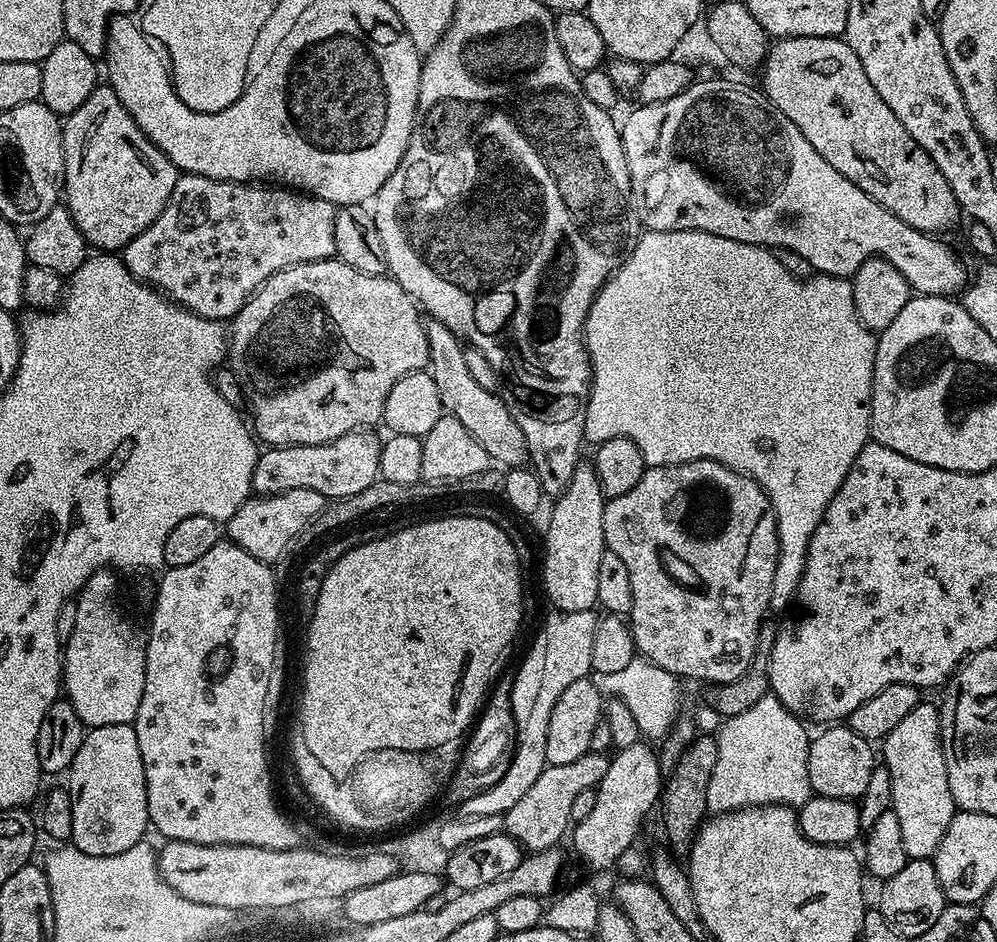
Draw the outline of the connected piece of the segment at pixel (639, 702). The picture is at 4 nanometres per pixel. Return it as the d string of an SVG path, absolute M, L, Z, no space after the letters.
M637 658L630 661L623 670L611 674L595 674L591 679L605 697L617 696L619 700L626 702L645 741L655 742L654 740L662 739L671 730L672 723L680 712L681 681L649 660Z

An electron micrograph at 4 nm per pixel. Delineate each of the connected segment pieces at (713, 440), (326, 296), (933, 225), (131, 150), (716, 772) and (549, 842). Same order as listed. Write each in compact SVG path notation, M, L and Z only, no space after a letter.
M690 228L681 232L645 231L628 253L628 259L601 286L584 323L584 347L587 348L588 359L592 362L592 392L588 395L584 423L585 441L598 445L606 438L630 438L630 442L634 442L634 446L642 450L642 458L647 467L713 460L722 462L722 466L730 466L735 472L758 482L776 511L780 553L774 570L770 608L773 613L780 612L788 603L793 603L800 588L810 538L814 530L818 530L818 522L822 522L826 506L830 506L838 486L842 486L846 474L850 474L854 458L858 458L864 445L869 443L876 341L874 333L860 321L860 315L854 306L851 279L813 274L806 280L799 280L782 266L775 251L759 244L731 240L728 236L694 232Z
M338 258L330 260L311 260L305 264L292 264L288 268L283 268L278 274L274 274L268 279L265 284L257 290L246 302L246 306L242 306L242 310L237 316L233 316L230 321L230 343L228 346L228 354L226 357L227 363L230 365L233 377L238 381L239 387L246 390L248 388L248 400L252 403L252 420L250 416L250 427L257 439L265 445L281 448L282 446L318 446L322 442L334 442L334 438L342 438L342 434L350 434L351 432L358 432L367 429L369 426L376 426L381 423L384 415L384 403L390 394L390 386L394 386L394 382L398 382L398 378L402 378L411 372L418 372L427 369L428 366L428 339L426 338L426 330L424 329L425 321L422 317L421 309L418 307L415 300L409 298L406 290L402 290L402 286L398 286L398 282L393 280L391 275L385 274L382 276L375 276L374 274L362 274L358 270L354 270L354 266L346 266Z
M786 36L777 39L768 49L765 63L764 85L762 91L770 103L777 108L798 130L802 130L802 138L838 170L858 190L870 194L874 202L878 202L892 216L902 218L906 226L914 226L914 230L929 234L942 234L946 228L952 228L962 213L954 198L954 190L950 190L950 182L942 178L942 170L934 166L930 154L906 134L906 126L894 118L894 110L882 102L878 90L866 78L866 70L862 70L862 62L858 62L858 54L854 54L848 41L838 36Z
M111 86L95 88L63 125L62 196L66 207L93 249L104 254L119 253L162 214L176 185L178 169L146 138Z
M770 692L749 710L727 717L716 734L718 759L707 787L709 811L719 814L766 804L803 807L814 794L809 780L811 739L803 726Z
M588 751L582 754L582 758L574 758L574 762L562 762L561 764L548 764L538 774L534 786L526 790L526 794L509 812L502 817L503 831L514 837L521 849L529 853L544 852L547 848L557 847L560 839L565 836L570 828L574 801L582 790L597 789L602 782L603 775L608 768L609 757L603 752Z

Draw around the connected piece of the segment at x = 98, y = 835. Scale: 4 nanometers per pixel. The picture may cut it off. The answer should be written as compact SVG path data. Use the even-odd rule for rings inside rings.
M132 724L88 728L78 754L74 754L74 762L68 767L66 779L74 810L71 847L87 856L113 856L145 839L144 831L150 828L146 774Z

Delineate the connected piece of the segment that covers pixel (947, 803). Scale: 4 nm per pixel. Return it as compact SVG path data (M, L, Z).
M921 702L890 730L890 734L882 741L883 767L890 770L890 790L892 791L892 807L894 814L898 814L898 822L902 825L902 846L906 846L909 860L926 860L936 855L938 846L950 826L953 816L958 809L954 798L950 794L950 778L946 774L946 758L944 757L944 743L940 737L940 710L935 703Z

